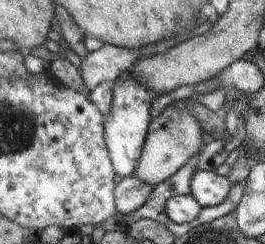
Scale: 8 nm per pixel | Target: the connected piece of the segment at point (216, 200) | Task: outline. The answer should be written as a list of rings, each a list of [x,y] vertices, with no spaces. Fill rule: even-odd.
[[[196,171],[190,180],[190,195],[200,201],[202,208],[221,204],[230,189],[228,177],[222,177],[216,171]]]

